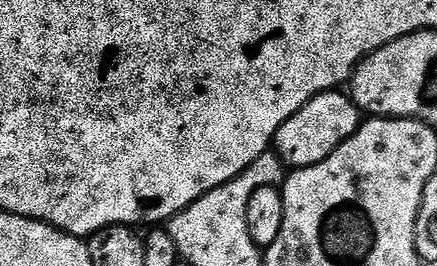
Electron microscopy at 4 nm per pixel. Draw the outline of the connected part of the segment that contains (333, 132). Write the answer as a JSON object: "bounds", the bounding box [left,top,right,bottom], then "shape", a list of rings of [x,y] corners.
{"bounds":[274,90,360,169],"shape":[[[342,90],[319,92],[300,111],[292,114],[284,126],[280,126],[274,135],[276,152],[278,148],[287,169],[307,168],[331,156],[349,136],[357,132],[359,123],[360,109],[347,93],[345,96]]]}

